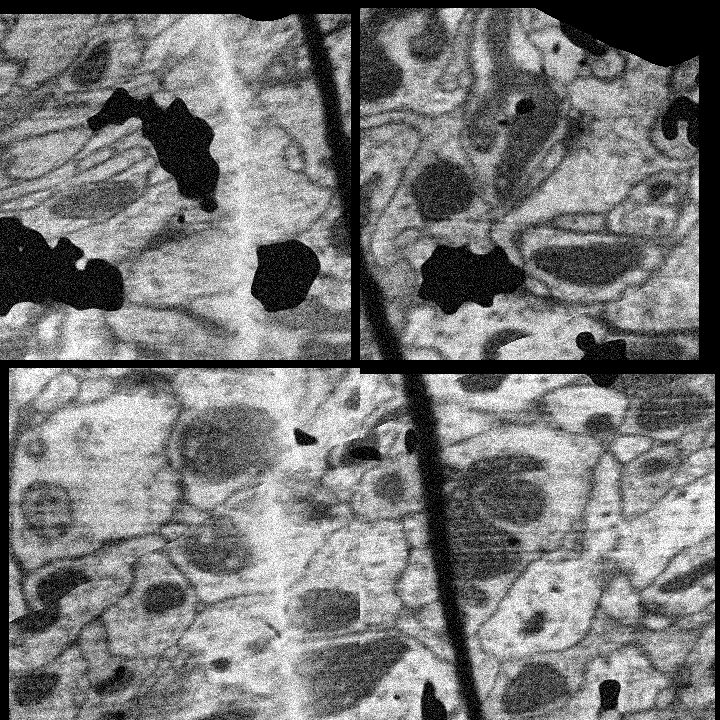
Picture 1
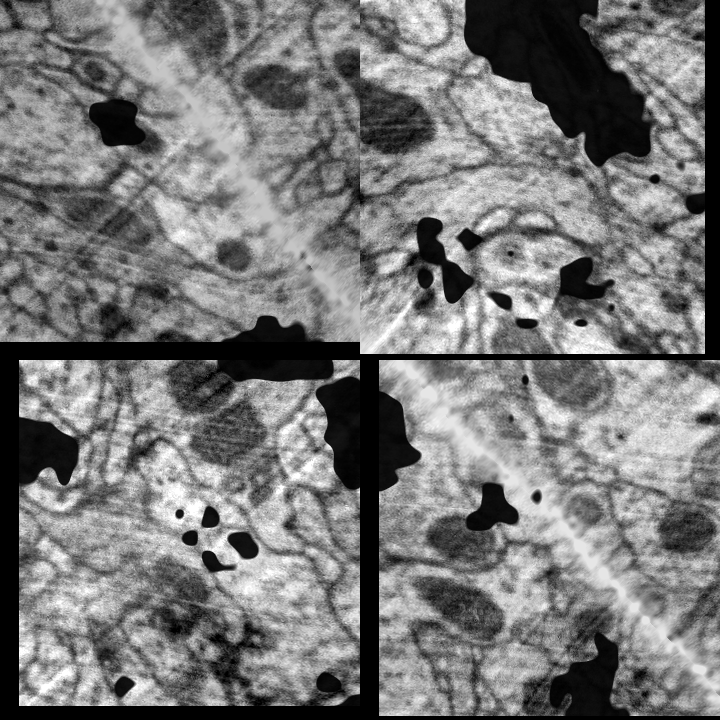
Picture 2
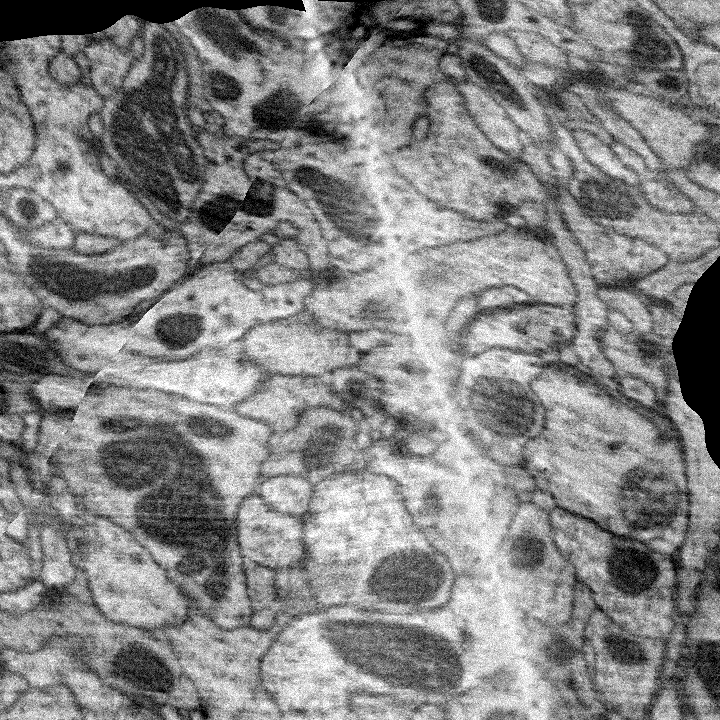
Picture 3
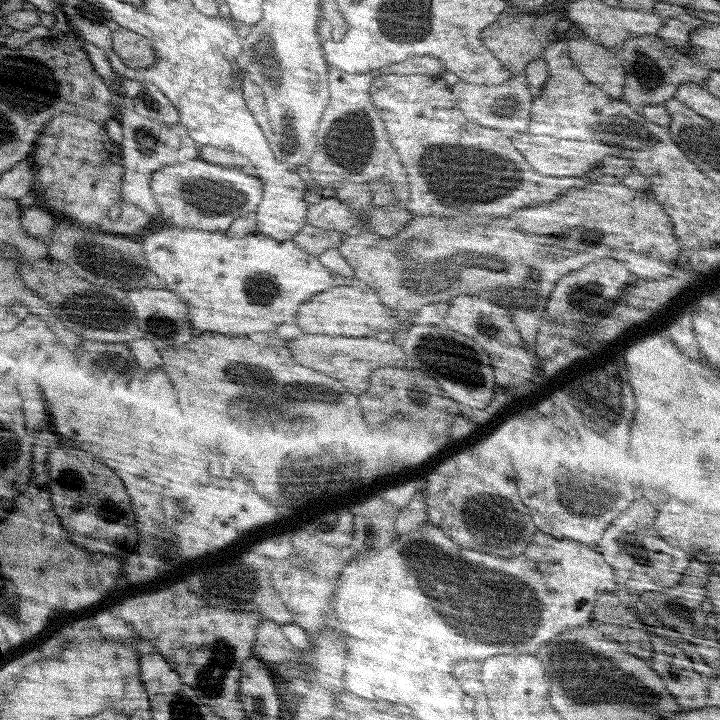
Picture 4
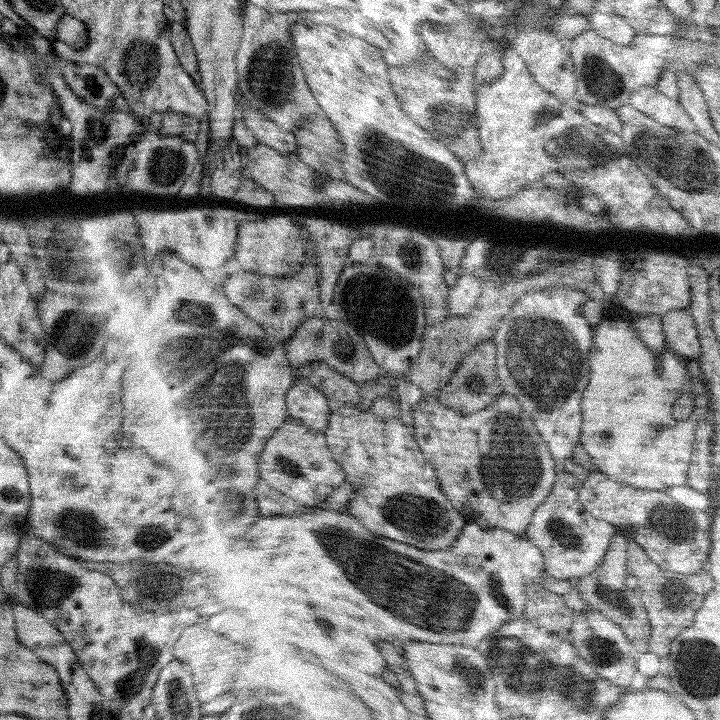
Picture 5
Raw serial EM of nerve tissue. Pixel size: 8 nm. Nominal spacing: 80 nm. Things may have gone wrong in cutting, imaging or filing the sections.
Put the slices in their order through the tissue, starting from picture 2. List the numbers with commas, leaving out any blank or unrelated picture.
2, 3, 1, 4, 5

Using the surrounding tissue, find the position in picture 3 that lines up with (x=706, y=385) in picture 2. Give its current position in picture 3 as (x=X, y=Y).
(x=629, y=417)

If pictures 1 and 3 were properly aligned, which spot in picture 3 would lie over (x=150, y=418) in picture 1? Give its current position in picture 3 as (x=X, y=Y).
(x=563, y=400)

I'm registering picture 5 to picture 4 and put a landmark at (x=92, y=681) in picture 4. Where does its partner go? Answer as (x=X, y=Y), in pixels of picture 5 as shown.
(x=10, y=680)

